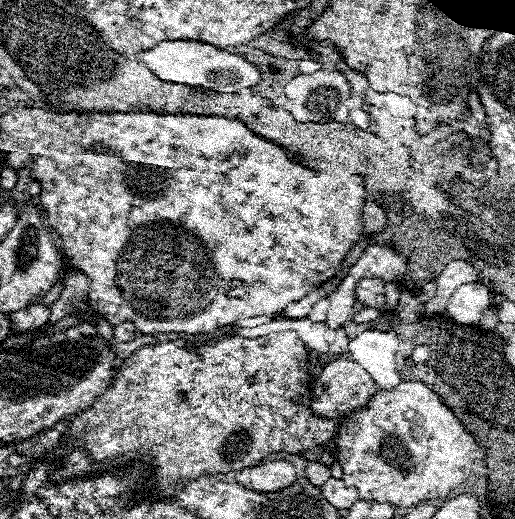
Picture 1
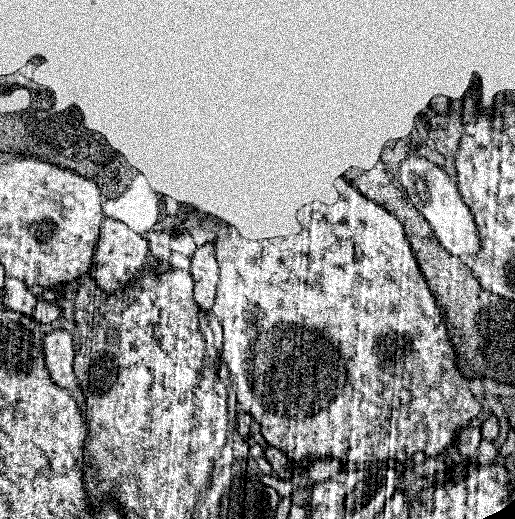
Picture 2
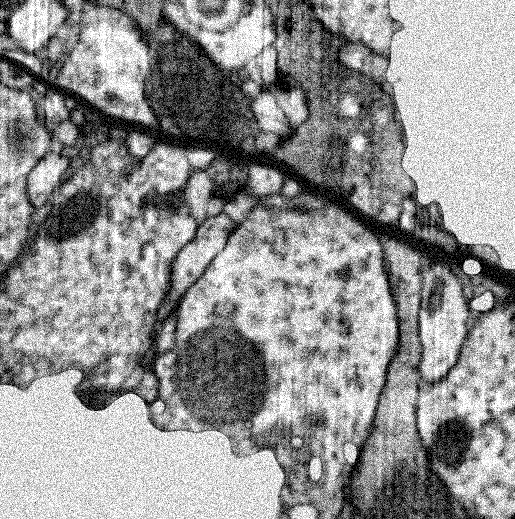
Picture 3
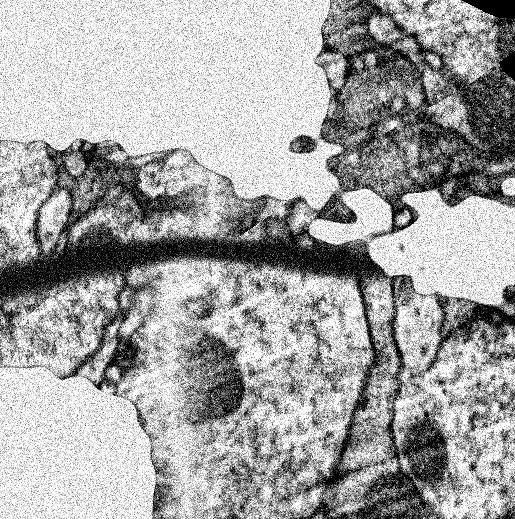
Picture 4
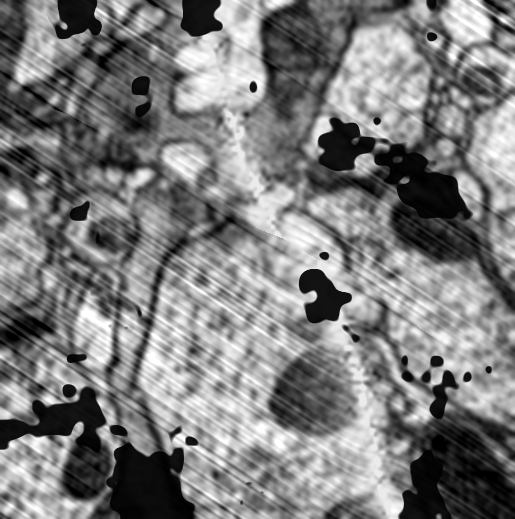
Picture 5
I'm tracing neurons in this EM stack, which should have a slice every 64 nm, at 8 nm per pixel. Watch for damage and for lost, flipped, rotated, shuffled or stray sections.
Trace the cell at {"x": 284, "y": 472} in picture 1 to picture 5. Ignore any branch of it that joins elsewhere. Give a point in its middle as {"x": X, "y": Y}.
{"x": 472, "y": 197}

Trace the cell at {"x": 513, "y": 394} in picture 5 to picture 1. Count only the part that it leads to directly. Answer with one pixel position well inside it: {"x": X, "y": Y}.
{"x": 194, "y": 411}

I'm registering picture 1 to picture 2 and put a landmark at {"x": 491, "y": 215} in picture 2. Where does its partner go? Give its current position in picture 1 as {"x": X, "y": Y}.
{"x": 183, "y": 24}

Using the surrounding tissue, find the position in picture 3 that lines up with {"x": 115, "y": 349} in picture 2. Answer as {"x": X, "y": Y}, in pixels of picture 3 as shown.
{"x": 100, "y": 204}

